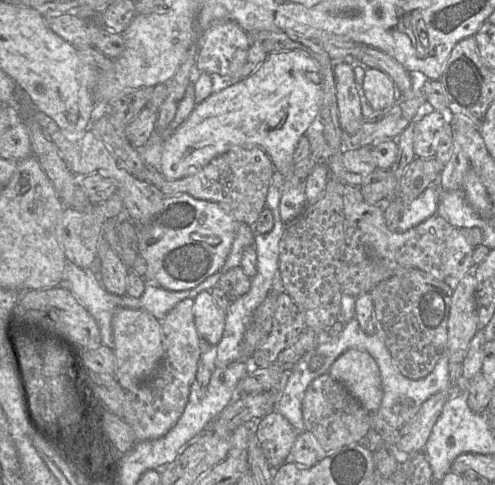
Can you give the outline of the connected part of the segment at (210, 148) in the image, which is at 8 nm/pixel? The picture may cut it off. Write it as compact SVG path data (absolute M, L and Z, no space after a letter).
M291 50L291 51L281 51L281 52L275 52L275 53L271 53L267 56L267 58L265 59L265 61L247 78L241 80L241 81L237 81L237 82L231 82L231 81L222 81L218 83L217 88L215 89L215 91L204 101L202 101L199 104L196 104L193 111L190 113L190 115L188 116L188 118L174 131L174 133L164 142L163 144L163 148L162 148L162 156L161 156L161 164L160 164L160 172L161 174L167 179L167 180L176 180L176 179L180 179L183 178L185 176L191 175L193 173L195 173L196 171L198 171L199 169L201 169L202 167L204 167L206 164L208 164L212 159L218 157L219 155L227 152L228 150L230 150L233 147L237 147L237 146L258 146L260 148L262 148L271 158L272 163L274 165L275 168L275 173L273 175L273 184L277 184L279 185L280 189L281 189L281 198L280 198L280 217L281 220L287 224L287 223L293 223L295 222L295 220L299 217L299 215L303 212L303 210L305 209L306 205L307 205L307 200L306 200L306 189L305 189L305 182L302 182L298 177L295 176L294 174L294 152L298 146L298 141L300 140L300 137L302 135L304 135L306 133L306 131L311 127L311 125L313 124L314 120L316 119L316 117L318 116L320 110L321 110L321 104L322 104L322 83L314 83L310 80L308 80L308 78L306 77L306 74L309 72L316 72L319 74L320 78L321 78L321 73L320 73L320 67L318 65L318 63L306 52L302 51L302 50Z

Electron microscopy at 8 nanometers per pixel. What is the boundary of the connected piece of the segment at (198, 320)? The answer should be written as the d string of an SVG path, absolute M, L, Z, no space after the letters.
M209 290L200 292L194 298L193 312L195 327L201 339L216 346L222 338L226 312L216 305Z

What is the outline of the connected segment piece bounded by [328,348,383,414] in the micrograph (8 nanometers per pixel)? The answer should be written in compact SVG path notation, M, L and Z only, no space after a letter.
M348 349L333 363L328 374L342 383L368 412L378 411L383 399L381 374L368 352Z

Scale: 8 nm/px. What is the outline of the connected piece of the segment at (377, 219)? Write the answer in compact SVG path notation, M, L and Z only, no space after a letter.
M343 184L345 243L339 266L338 281L342 293L358 297L370 292L379 282L401 270L418 268L437 280L445 280L446 239L453 227L436 213L405 232L391 231L385 224L382 206L365 201L359 186Z

